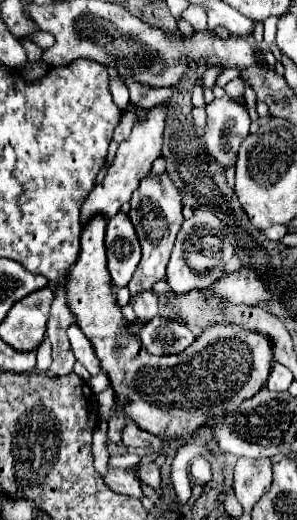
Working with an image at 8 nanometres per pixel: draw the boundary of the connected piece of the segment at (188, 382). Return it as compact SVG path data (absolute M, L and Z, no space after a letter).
M94 216L82 230L80 258L66 274L70 308L74 308L78 326L92 342L102 368L108 372L118 400L130 402L126 416L142 430L166 440L194 434L210 418L232 412L266 384L272 368L270 340L238 326L210 326L186 352L170 356L148 354L138 338L128 336L130 322L122 316L112 292L104 254L106 222L102 216Z

